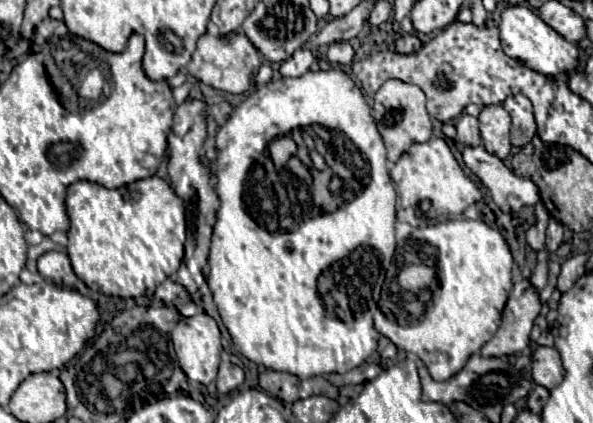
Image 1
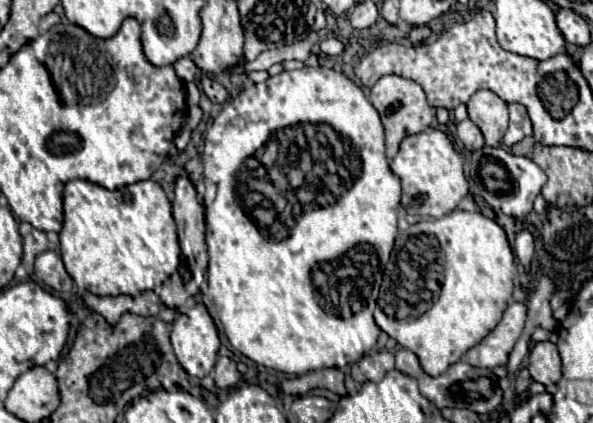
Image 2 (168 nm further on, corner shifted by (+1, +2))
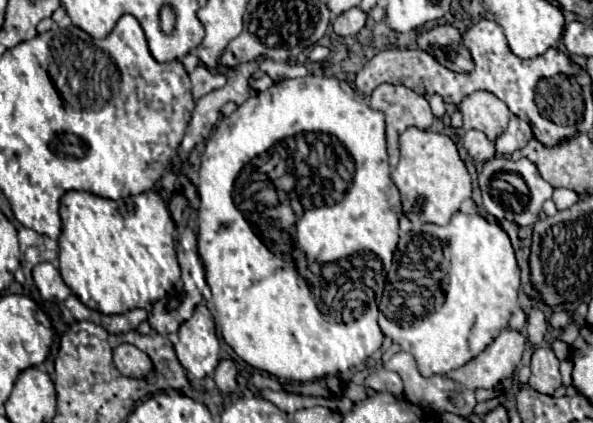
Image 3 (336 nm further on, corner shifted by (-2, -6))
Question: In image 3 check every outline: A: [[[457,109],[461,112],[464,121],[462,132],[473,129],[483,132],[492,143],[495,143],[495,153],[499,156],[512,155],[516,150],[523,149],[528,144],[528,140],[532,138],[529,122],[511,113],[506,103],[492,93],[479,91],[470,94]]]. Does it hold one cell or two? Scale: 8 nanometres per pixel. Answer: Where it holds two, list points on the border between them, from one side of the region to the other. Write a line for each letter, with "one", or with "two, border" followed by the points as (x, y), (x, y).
A: two, border (511, 113), (505, 129), (495, 142)

